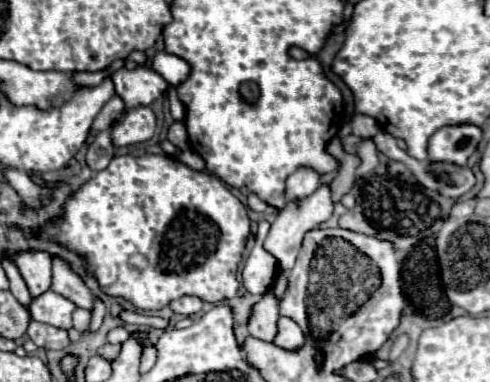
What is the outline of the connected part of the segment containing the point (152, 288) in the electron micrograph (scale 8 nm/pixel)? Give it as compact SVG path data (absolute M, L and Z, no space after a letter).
M116 156L106 170L98 172L66 202L64 220L48 224L44 234L82 254L106 294L122 296L142 310L160 310L176 298L176 288L180 288L178 268L192 268L184 270L184 274L190 274L182 280L182 288L188 290L186 294L190 294L190 288L206 288L220 292L222 298L234 298L238 288L236 270L246 238L250 236L250 218L246 206L220 178L192 170L174 156Z

